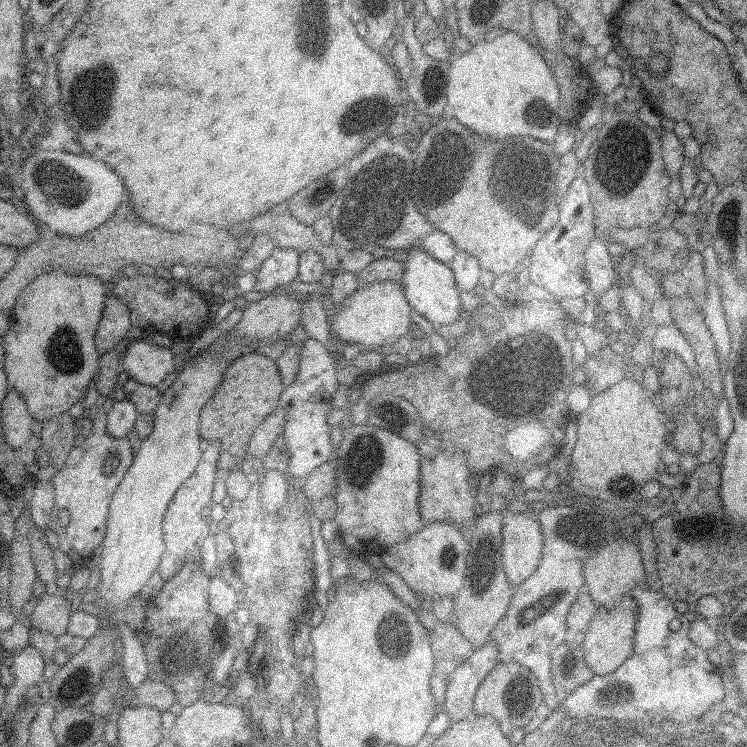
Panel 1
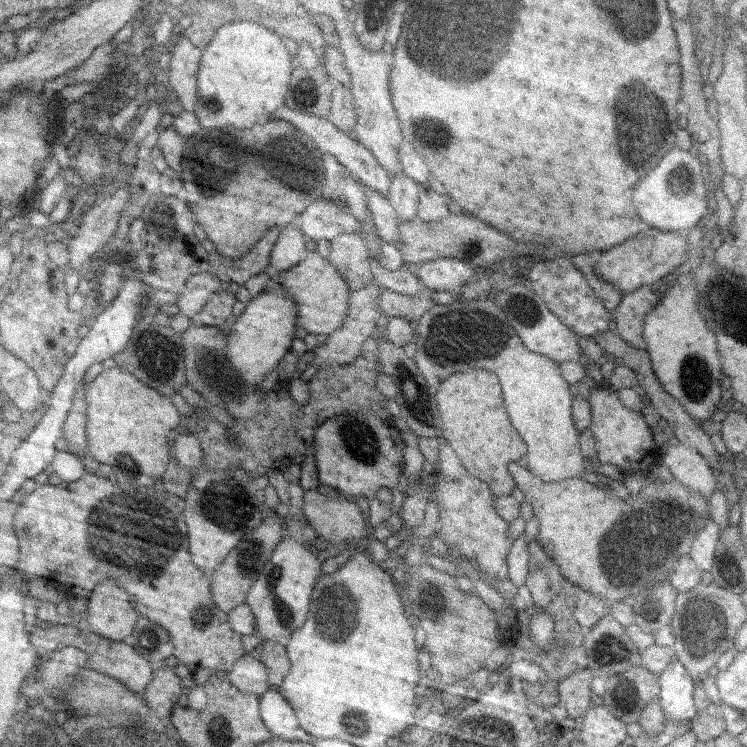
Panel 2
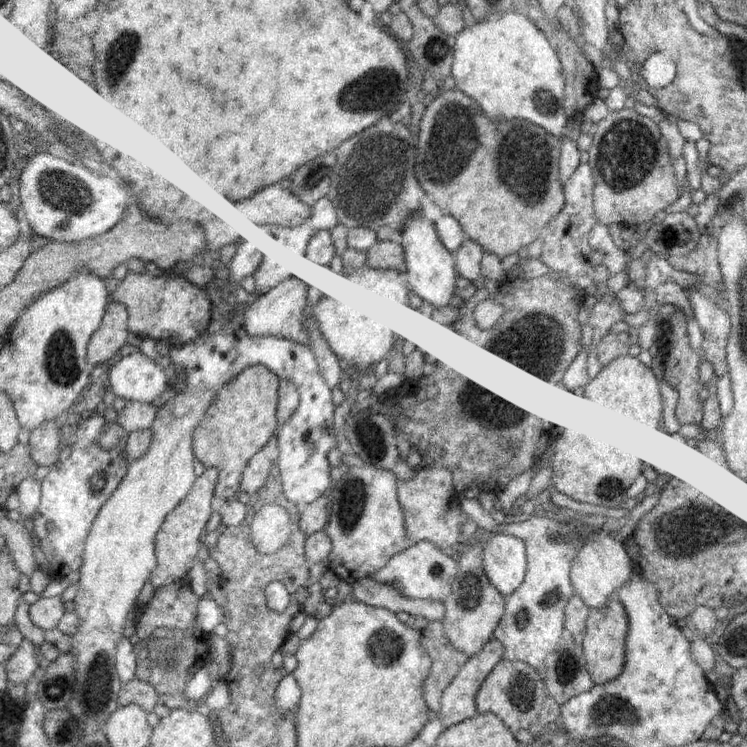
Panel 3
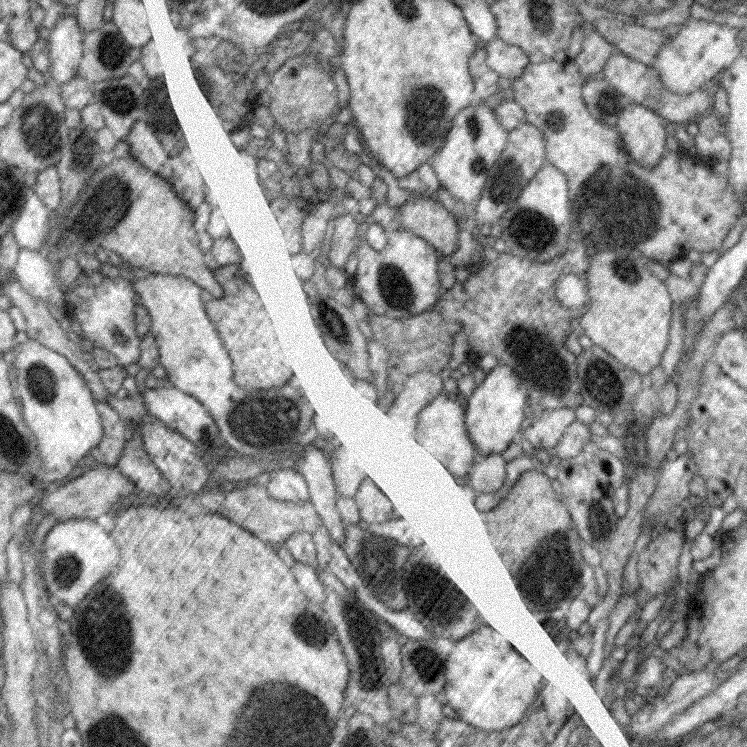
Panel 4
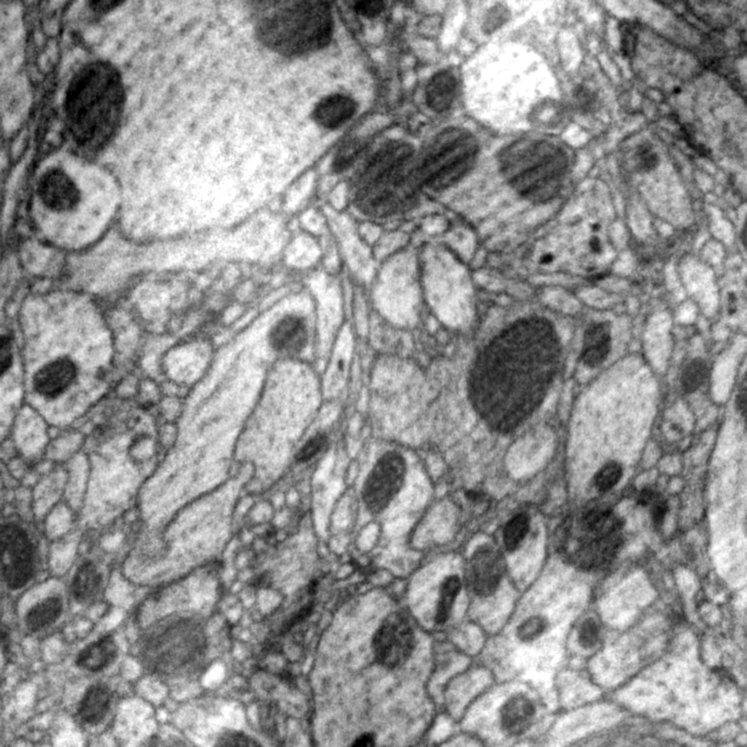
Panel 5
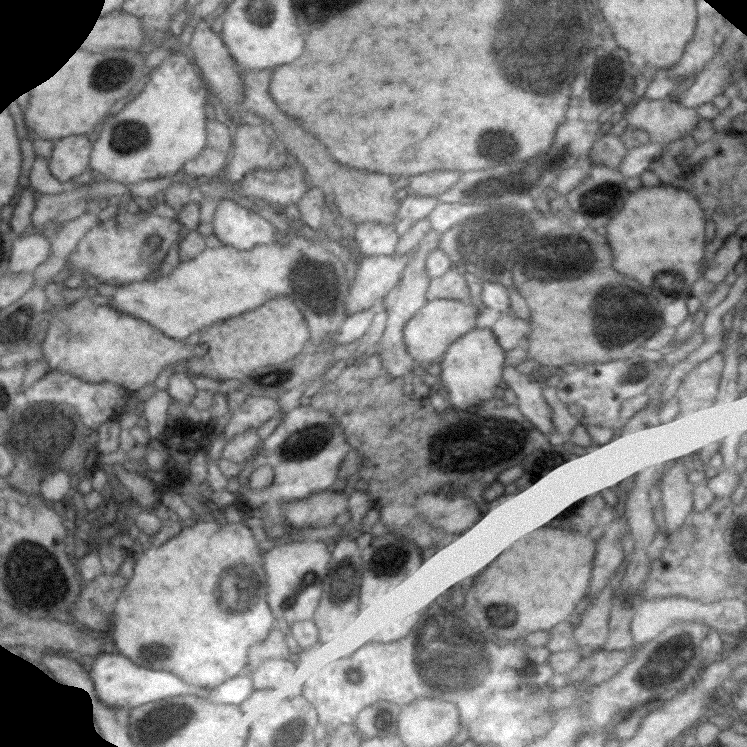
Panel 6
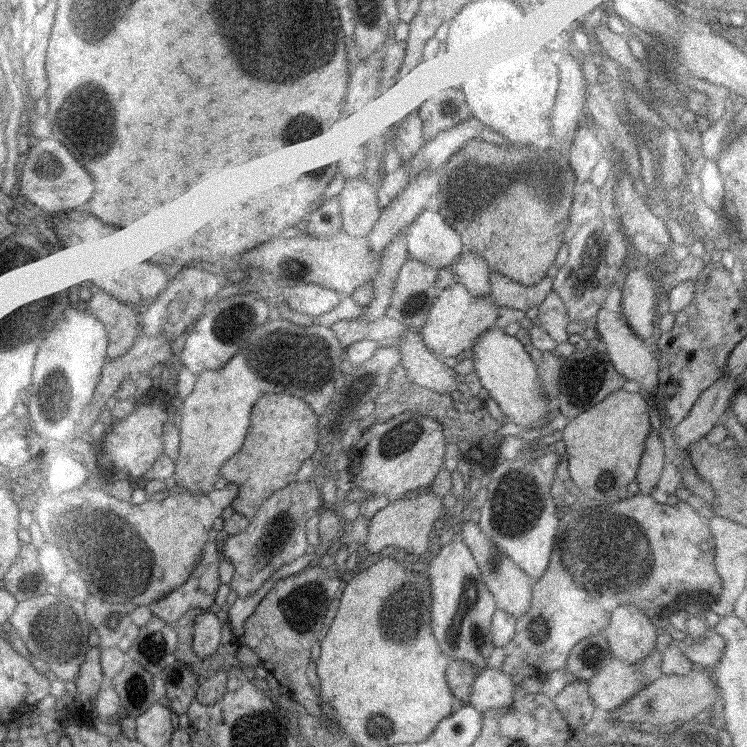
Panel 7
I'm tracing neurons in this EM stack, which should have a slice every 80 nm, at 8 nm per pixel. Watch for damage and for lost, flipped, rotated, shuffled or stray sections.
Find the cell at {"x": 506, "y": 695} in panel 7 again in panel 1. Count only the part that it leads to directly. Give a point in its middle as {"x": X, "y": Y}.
{"x": 458, "y": 704}

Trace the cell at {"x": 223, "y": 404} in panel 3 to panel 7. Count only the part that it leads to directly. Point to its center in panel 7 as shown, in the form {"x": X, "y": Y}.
{"x": 281, "y": 438}

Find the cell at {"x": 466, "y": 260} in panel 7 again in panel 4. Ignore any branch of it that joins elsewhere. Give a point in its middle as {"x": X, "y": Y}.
{"x": 488, "y": 471}

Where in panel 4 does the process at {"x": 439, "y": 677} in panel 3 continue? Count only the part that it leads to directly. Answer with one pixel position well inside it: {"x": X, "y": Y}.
{"x": 486, "y": 81}

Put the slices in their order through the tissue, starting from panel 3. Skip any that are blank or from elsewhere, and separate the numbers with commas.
3, 1, 5, 6, 4, 2, 7

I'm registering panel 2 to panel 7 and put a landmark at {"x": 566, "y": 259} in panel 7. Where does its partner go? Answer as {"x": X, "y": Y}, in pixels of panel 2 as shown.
{"x": 190, "y": 231}

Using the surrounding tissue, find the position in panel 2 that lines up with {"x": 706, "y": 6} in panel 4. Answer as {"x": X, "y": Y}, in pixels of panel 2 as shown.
{"x": 48, "y": 732}

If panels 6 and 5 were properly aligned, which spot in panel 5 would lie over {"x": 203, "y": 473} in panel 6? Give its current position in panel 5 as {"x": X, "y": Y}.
{"x": 323, "y": 563}

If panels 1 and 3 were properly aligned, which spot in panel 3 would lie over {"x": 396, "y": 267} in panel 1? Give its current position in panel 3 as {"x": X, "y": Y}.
{"x": 404, "y": 249}

